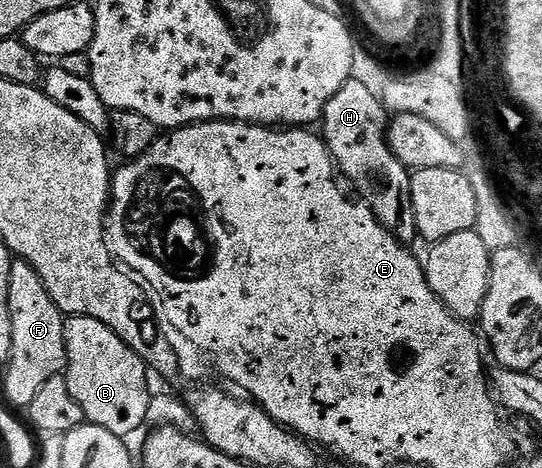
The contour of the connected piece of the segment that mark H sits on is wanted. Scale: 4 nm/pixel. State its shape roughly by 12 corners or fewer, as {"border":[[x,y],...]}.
{"border":[[351,79],[322,135],[343,179],[400,243],[418,236],[412,172],[386,105]]}

